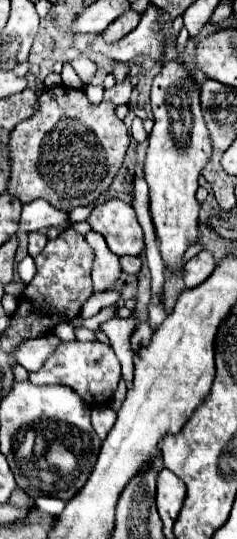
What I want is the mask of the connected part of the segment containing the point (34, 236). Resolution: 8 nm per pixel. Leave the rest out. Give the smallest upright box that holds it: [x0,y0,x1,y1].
[29,233,47,257]

